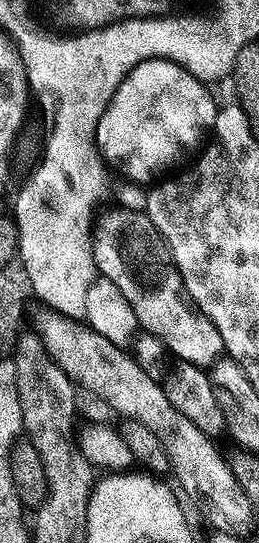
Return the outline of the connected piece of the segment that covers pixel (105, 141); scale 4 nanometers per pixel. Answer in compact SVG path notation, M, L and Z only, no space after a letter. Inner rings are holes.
M169 59L143 61L127 73L102 113L96 146L106 160L121 162L121 171L127 178L152 184L168 176L172 172L169 170L179 166L193 150L196 152L202 146L201 138L210 134L219 103L209 91L212 90L206 84L178 63Z

